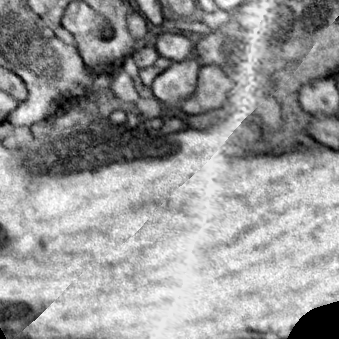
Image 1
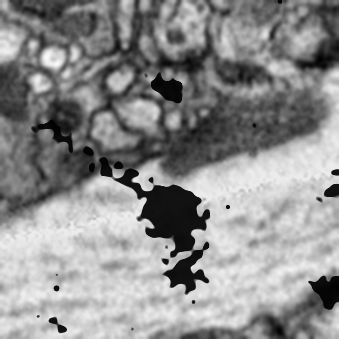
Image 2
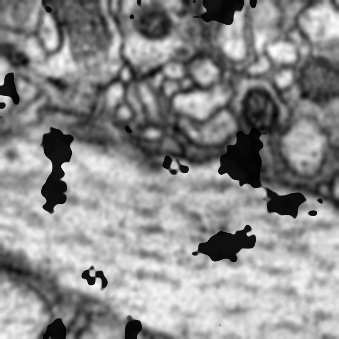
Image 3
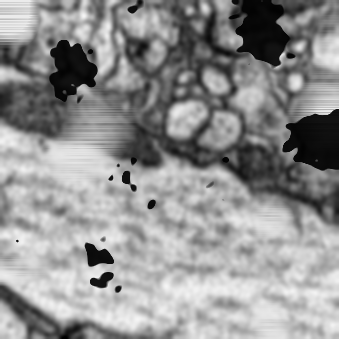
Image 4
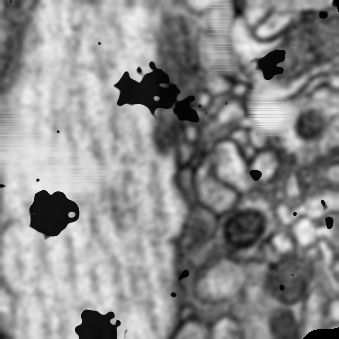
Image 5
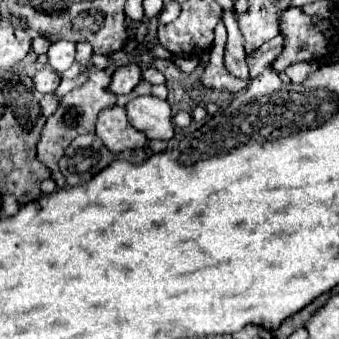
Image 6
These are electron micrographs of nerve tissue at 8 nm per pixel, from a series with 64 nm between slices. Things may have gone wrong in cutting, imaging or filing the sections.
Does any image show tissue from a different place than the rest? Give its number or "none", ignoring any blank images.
none

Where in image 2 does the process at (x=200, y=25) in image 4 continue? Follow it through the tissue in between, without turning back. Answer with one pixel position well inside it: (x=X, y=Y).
(x=166, y=10)

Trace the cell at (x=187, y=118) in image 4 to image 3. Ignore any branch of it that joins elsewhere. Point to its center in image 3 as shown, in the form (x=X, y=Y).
(x=199, y=103)

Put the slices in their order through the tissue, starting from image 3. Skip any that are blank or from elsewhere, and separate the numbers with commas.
3, 5, 1, 2, 6, 4

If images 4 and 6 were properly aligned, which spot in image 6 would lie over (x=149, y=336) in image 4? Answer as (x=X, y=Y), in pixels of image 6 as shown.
(x=189, y=336)

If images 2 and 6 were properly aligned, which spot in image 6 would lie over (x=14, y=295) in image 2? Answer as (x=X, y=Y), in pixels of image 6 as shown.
(x=7, y=298)

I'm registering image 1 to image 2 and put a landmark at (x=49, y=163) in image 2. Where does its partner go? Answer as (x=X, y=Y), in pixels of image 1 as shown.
(x=248, y=128)

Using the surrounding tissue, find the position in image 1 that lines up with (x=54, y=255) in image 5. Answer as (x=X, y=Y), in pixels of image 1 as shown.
(x=270, y=277)

